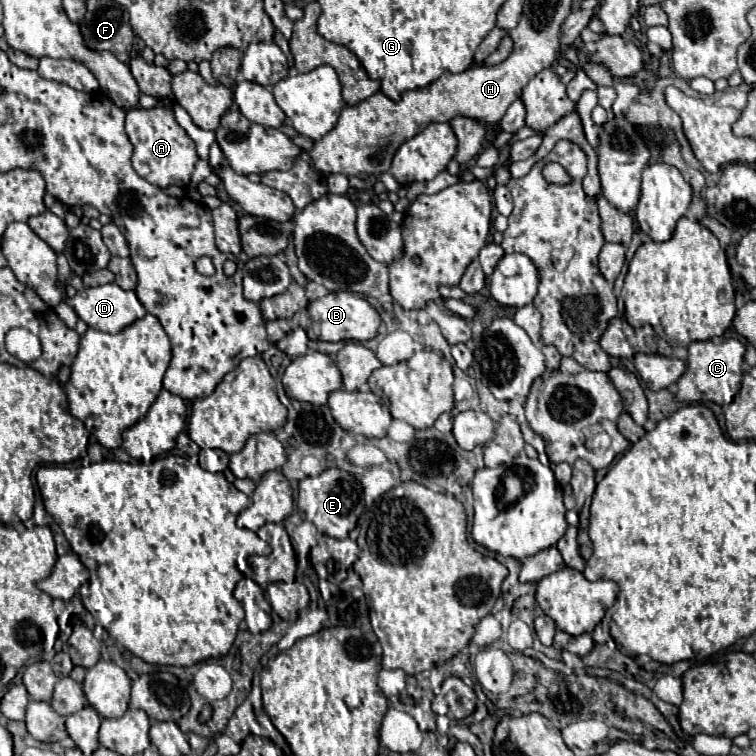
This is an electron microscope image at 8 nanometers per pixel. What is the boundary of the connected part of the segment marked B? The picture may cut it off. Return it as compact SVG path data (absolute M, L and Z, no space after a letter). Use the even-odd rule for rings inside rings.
M336 291L328 293L308 305L310 325L306 329L308 337L312 341L368 341L374 339L380 327L380 315L378 311L360 295L354 295L350 291Z

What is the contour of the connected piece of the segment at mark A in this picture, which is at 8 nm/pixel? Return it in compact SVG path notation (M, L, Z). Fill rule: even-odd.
M170 107L128 111L126 113L126 135L134 147L132 167L140 177L144 177L148 183L154 183L162 189L170 185L178 185L178 187L188 185L194 165L198 161L198 155L196 155L194 141L176 123Z

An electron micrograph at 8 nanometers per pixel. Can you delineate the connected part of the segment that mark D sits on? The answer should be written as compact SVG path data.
M116 283L86 287L68 299L68 305L92 329L106 333L118 333L146 315L136 293L124 291Z

